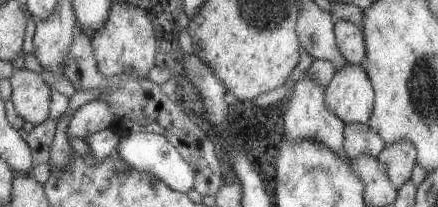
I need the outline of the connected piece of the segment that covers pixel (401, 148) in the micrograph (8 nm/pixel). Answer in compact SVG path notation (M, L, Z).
M399 140L395 144L386 144L376 158L386 165L390 182L398 190L411 178L413 166L417 163L417 149L411 140Z

